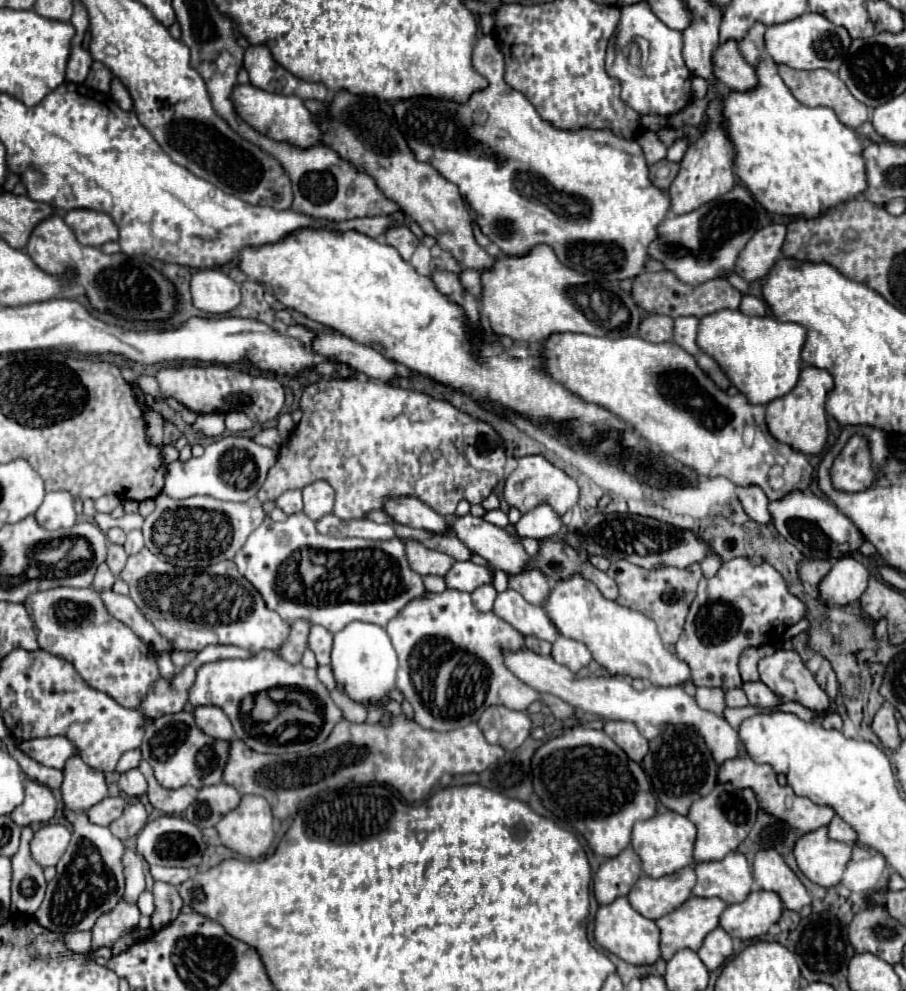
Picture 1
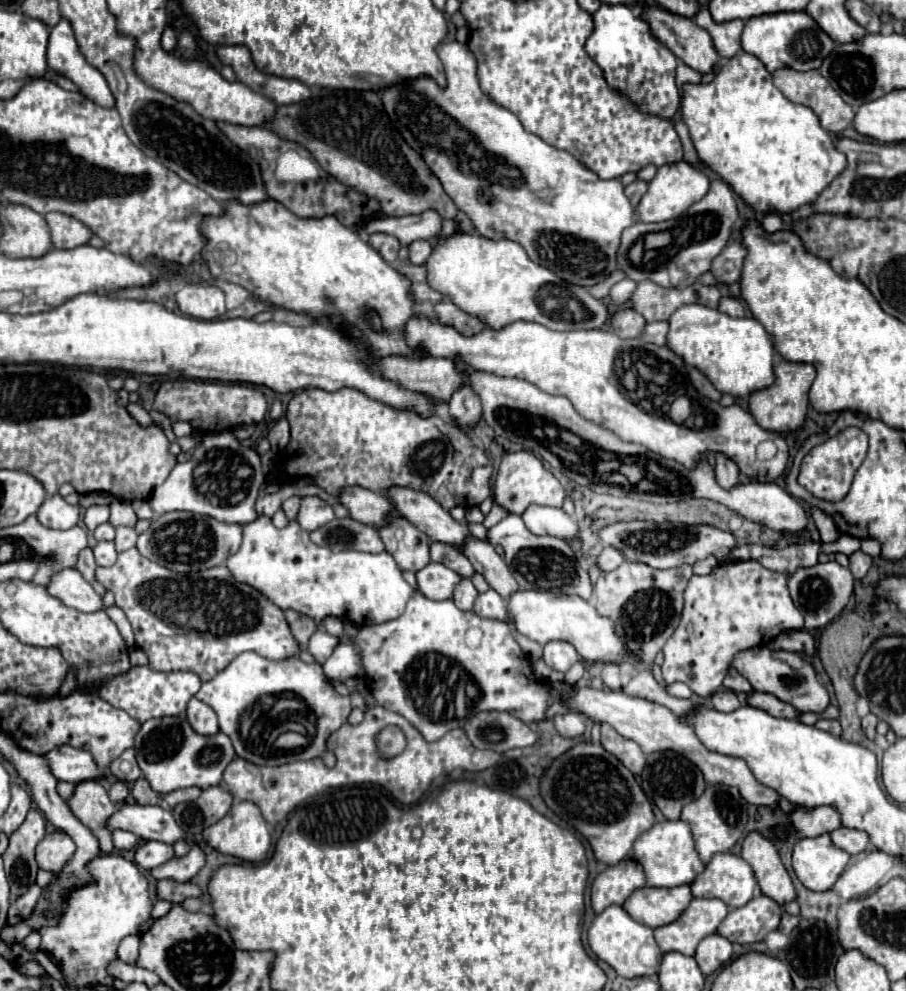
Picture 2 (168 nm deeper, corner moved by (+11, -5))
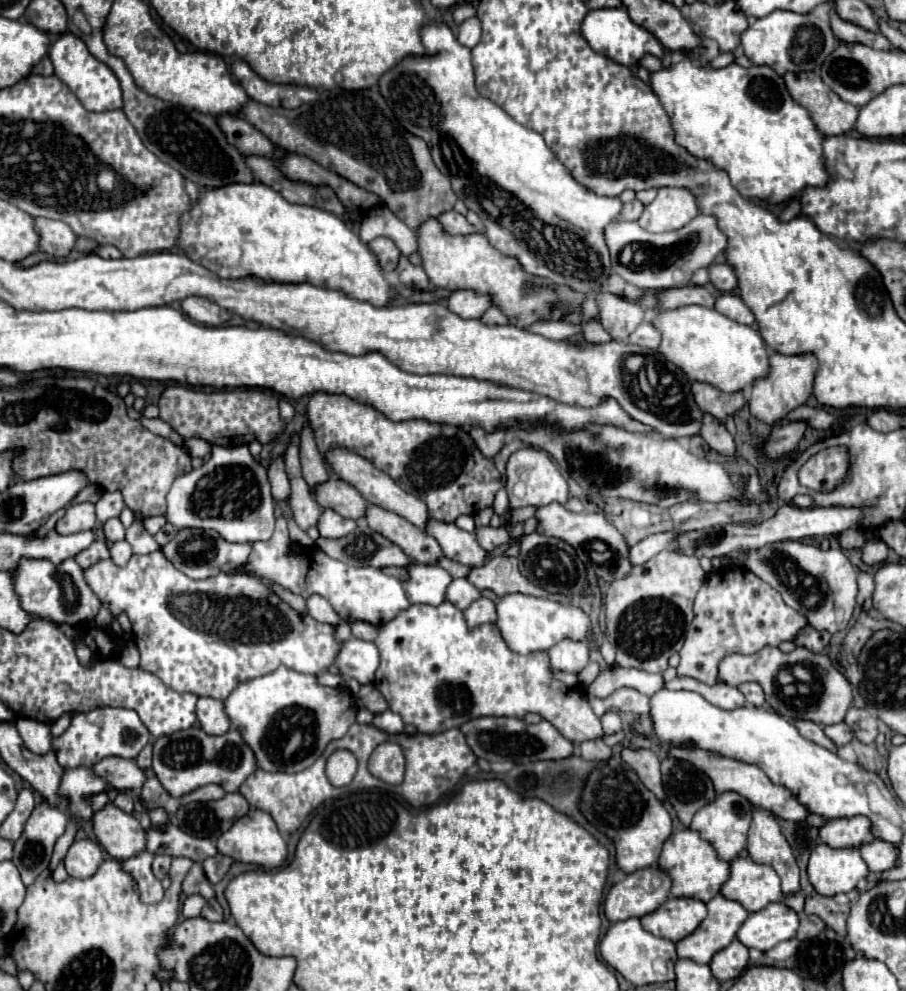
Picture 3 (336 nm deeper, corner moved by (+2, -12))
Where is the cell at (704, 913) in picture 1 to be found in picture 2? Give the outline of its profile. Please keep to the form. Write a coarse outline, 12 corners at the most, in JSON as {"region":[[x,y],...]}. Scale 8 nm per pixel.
{"region":[[693,898],[671,926],[655,930],[661,952],[693,956],[717,932],[729,908]]}

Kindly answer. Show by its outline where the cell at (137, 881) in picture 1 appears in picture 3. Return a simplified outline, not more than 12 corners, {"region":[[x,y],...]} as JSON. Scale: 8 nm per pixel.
{"region":[[112,803],[92,815],[98,843],[116,861],[146,847],[142,825]]}

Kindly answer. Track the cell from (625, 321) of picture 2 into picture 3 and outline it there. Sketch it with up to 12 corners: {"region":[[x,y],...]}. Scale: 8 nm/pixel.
{"region":[[612,293],[598,295],[600,323],[626,341],[644,309]]}

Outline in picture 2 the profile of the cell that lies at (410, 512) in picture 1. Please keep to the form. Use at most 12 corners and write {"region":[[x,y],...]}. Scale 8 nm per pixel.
{"region":[[361,486],[339,490],[349,516],[383,526],[393,514],[391,502]]}

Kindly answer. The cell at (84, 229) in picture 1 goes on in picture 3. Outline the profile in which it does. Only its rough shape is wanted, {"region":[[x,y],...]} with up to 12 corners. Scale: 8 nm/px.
{"region":[[36,219],[40,251],[68,257],[78,235],[54,219]]}

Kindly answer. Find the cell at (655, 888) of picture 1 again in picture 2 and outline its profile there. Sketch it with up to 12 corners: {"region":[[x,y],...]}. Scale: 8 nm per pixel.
{"region":[[645,886],[623,908],[659,928],[675,922],[691,900],[689,886]]}

